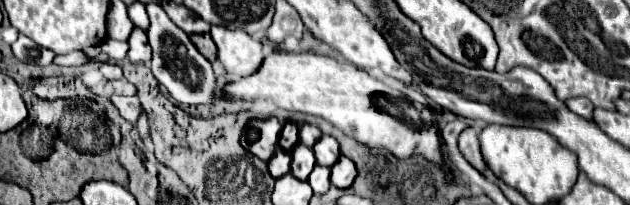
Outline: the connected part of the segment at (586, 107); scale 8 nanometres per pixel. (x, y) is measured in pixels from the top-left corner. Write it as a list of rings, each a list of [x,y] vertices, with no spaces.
[[[569,98],[565,104],[569,104],[571,110],[577,110],[579,116],[583,116],[583,118],[591,118],[593,110],[595,110],[595,106],[587,98]]]

